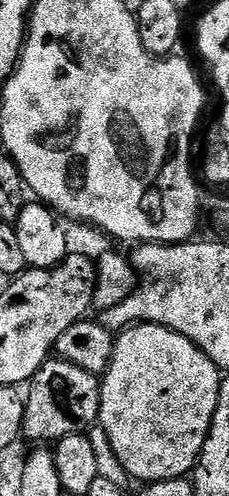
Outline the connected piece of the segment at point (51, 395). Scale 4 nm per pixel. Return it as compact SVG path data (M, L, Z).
M46 361L36 372L31 388L31 394L29 392L26 395L27 415L24 416L23 426L26 440L28 438L29 441L35 442L31 444L51 444L76 433L80 429L79 422L100 421L103 405L100 379L73 362Z

